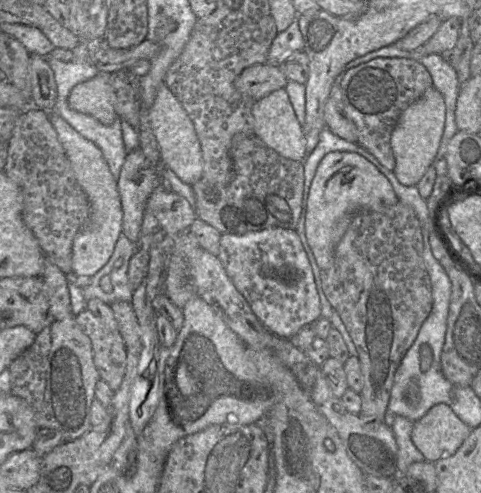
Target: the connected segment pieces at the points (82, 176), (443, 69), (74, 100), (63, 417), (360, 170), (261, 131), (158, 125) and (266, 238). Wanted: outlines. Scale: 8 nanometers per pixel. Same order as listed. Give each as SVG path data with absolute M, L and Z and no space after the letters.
M50 112L49 116L75 177L90 202L90 221L73 240L72 269L76 275L91 277L108 262L113 254L115 244L122 234L123 211L118 182L112 175L102 152L93 142L79 134L58 114Z
M442 54L419 56L419 61L431 75L434 88L443 95L445 101L446 118L444 132L438 153L431 166L435 168L437 176L447 175L444 155L448 142L458 132L455 122L455 109L461 84L455 69Z
M104 71L74 86L68 97L69 106L73 110L87 114L104 125L111 125L119 117L114 102L111 72Z
M46 257L41 278L46 285L49 298L47 318L33 344L16 357L8 367L11 375L11 393L31 405L38 429L54 429L63 435L65 441L73 440L91 429L90 410L100 375L94 364L91 340L82 331L76 322L76 315L72 312L66 275Z
M355 152L327 153L312 179L305 218L306 238L319 269L331 266L335 248L357 212L385 211L398 201L390 181L366 158Z
M285 88L278 89L257 100L252 107L254 133L281 156L304 162L306 151L303 127L299 123Z
M165 83L159 87L154 102L148 109L148 116L156 140L160 145L164 167L173 171L183 183L193 186L202 178L203 172L203 155L200 141L193 121Z
M274 227L242 235L222 234L217 257L252 312L274 335L289 339L321 318L313 271L296 230Z

